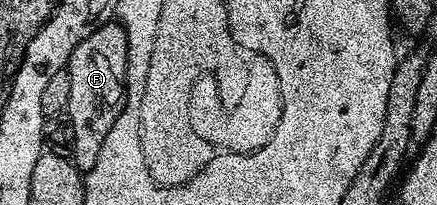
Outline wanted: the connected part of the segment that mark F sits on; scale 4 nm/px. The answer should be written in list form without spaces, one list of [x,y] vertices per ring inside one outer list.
[[[107,22],[88,34],[88,38],[84,38],[84,42],[72,50],[70,62],[64,69],[72,78],[65,110],[72,118],[72,130],[76,130],[72,161],[83,174],[96,166],[96,158],[100,158],[100,150],[104,147],[104,138],[108,138],[108,130],[112,130],[112,122],[116,122],[122,103],[126,100],[127,66],[128,38],[121,24]]]

